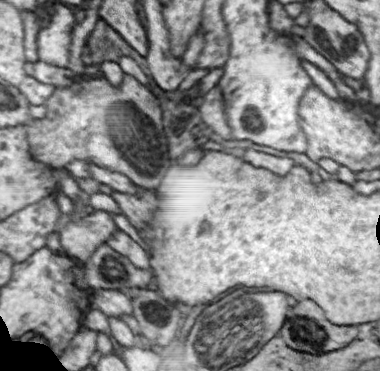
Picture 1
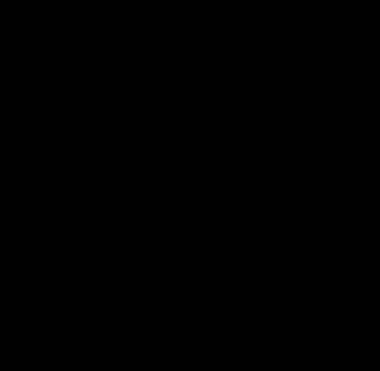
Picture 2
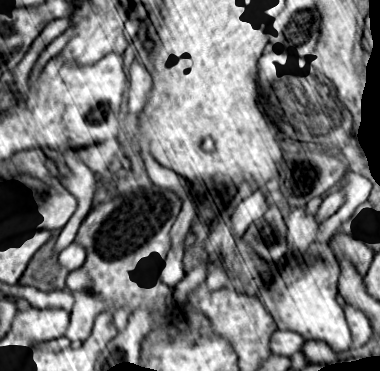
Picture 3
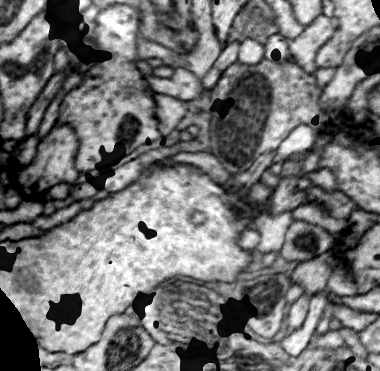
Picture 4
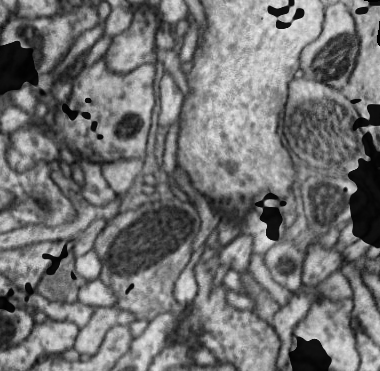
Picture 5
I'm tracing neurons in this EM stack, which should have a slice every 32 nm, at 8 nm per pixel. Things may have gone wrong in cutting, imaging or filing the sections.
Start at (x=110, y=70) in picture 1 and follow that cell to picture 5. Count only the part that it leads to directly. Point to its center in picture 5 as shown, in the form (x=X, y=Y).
(x=89, y=266)

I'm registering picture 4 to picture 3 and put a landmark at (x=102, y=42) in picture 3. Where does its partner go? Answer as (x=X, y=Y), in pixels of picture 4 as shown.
(x=63, y=157)

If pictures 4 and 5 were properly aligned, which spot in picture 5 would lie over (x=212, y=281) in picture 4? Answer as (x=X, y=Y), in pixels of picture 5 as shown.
(x=294, y=161)

